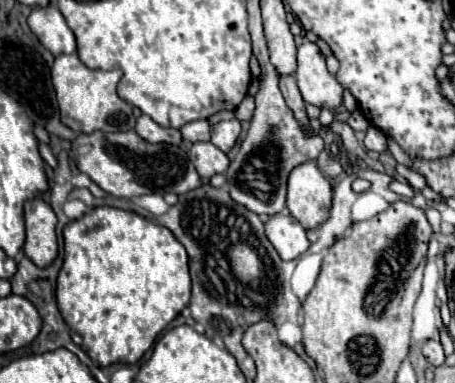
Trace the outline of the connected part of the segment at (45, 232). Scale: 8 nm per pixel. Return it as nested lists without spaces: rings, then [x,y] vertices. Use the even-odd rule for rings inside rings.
[[[33,197],[25,201],[25,227],[27,239],[23,245],[25,255],[41,267],[47,267],[57,257],[57,217],[47,201]]]

